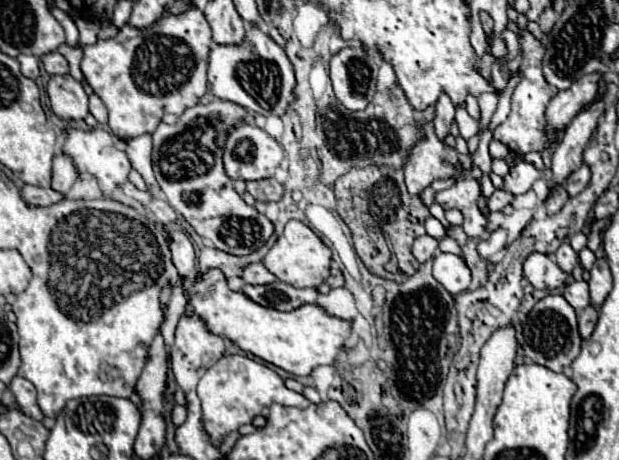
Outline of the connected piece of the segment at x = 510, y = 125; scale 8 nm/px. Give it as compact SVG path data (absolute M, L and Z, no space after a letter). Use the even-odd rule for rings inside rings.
M527 32L521 40L521 50L523 50L523 62L521 62L521 70L523 70L523 78L517 84L513 98L511 98L511 114L509 118L495 128L493 138L501 140L507 148L517 150L517 152L541 152L543 148L547 148L551 144L551 140L557 138L557 134L547 134L545 132L545 108L547 102L551 100L553 92L547 84L547 80L543 78L543 68L541 68L541 60L545 54L545 46L531 34Z

